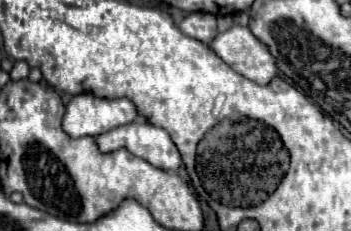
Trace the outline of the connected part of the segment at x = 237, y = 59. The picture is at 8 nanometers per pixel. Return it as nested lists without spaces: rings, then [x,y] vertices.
[[[233,25],[225,33],[217,33],[209,47],[239,75],[265,85],[271,77],[277,75],[275,59],[269,49],[253,37],[249,27]]]

